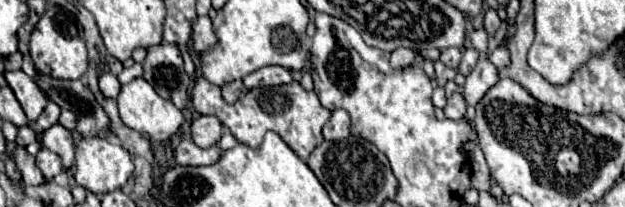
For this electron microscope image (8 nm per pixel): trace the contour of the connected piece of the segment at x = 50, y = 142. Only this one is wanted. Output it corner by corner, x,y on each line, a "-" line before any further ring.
53,124
43,132
43,146
57,152
63,160
63,168
73,166
73,138
71,132
67,128
63,128
61,124

